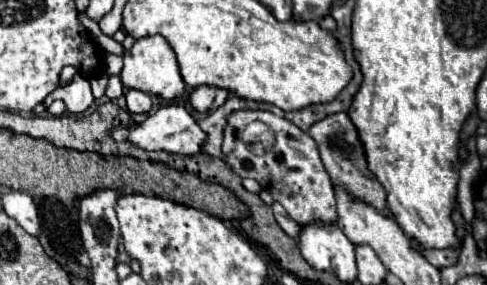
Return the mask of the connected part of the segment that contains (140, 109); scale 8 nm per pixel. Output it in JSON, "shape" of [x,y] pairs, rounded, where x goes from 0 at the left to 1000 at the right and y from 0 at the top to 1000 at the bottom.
{"shape":[[[265,312],[261,319],[261,382],[269,396],[302,396],[310,382],[310,340],[294,319],[281,319],[281,312]]]}

